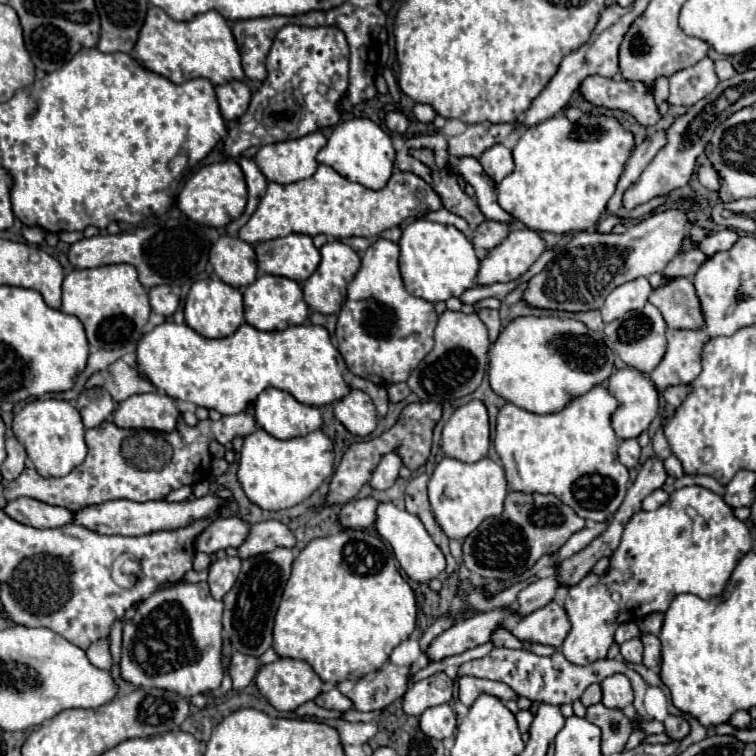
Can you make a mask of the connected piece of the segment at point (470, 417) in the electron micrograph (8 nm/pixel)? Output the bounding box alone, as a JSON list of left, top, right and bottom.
[442,401,490,463]

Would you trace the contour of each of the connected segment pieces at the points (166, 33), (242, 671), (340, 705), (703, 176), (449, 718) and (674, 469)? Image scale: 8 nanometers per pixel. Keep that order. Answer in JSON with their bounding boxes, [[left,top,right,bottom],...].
[[134,7,244,85],[228,653,258,691],[314,689,352,713],[700,163,720,191],[420,703,456,739],[664,455,684,479]]

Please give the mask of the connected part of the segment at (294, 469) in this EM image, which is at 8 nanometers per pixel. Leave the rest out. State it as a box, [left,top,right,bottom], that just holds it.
[238,429,334,509]

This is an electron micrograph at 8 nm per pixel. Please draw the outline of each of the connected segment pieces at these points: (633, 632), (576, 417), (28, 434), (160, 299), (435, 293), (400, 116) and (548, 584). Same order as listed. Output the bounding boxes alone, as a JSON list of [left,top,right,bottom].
[[614,621,640,645],[494,385,628,521],[14,399,86,477],[148,285,178,317],[398,219,480,303],[384,111,408,135],[514,577,558,617]]

